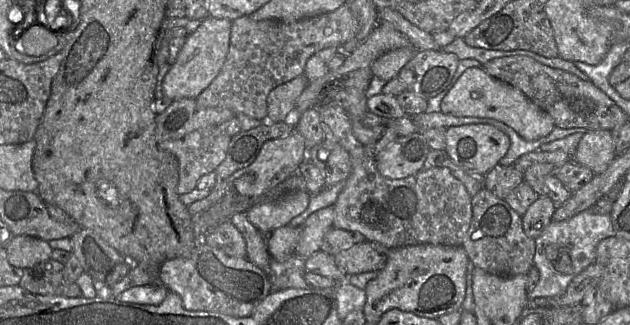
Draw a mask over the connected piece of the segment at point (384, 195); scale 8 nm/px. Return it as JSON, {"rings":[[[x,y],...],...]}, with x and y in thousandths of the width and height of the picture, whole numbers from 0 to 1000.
{"rings":[[[514,311],[500,326],[510,360],[514,431],[543,449],[554,471],[557,495],[556,535],[529,631],[529,702],[570,714],[578,726],[579,742],[598,745],[617,766],[663,751],[733,757],[749,674],[749,606],[713,520],[703,514],[670,520],[657,538],[637,551],[608,545],[598,523],[595,486],[584,480],[578,449],[562,422],[549,338],[524,311],[517,317]]]}

